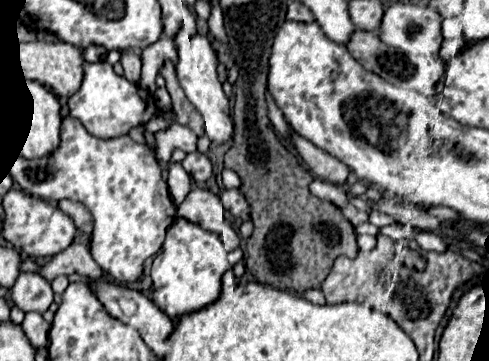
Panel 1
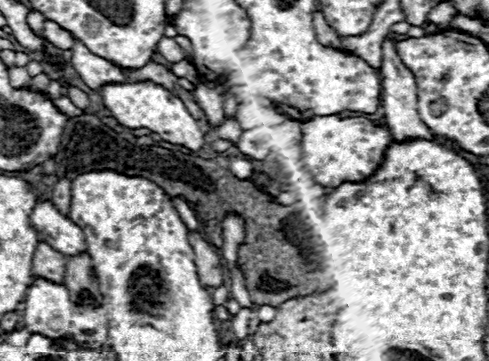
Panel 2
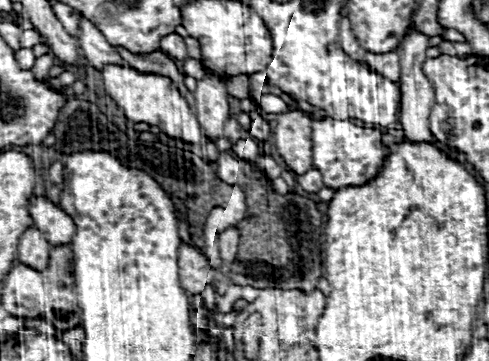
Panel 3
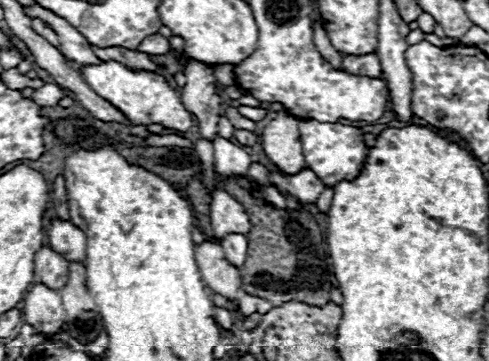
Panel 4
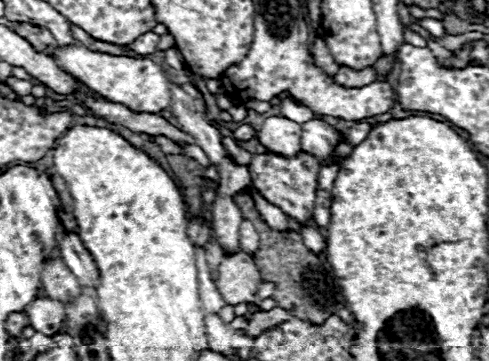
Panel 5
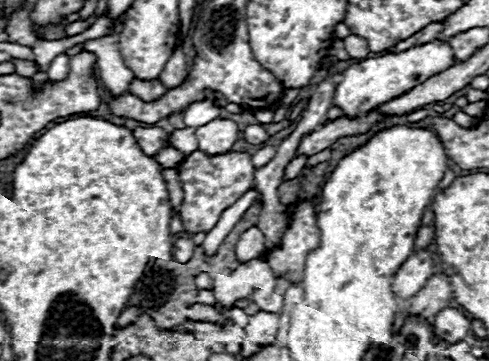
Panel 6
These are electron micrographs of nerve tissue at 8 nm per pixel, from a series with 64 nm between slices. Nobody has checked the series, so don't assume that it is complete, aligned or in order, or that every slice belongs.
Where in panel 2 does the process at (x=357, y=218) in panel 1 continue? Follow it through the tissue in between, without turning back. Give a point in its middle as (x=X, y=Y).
(x=239, y=291)

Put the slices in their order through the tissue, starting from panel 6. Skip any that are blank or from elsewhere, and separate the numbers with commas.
6, 5, 4, 3, 2, 1

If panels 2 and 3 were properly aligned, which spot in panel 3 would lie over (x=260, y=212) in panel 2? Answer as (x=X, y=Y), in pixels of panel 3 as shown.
(x=258, y=194)

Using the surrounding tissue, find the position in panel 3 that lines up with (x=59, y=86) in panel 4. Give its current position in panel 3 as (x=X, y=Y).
(x=69, y=75)

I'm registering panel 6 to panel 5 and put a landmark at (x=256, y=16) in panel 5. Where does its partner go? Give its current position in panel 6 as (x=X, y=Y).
(x=242, y=21)

